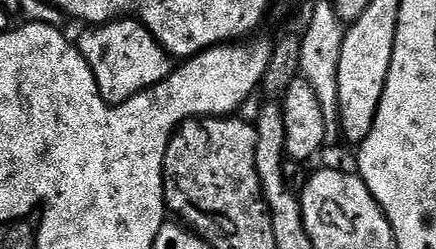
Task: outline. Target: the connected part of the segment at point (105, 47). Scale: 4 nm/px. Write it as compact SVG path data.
M119 18L106 25L83 30L76 39L78 50L92 67L101 97L110 105L119 105L159 85L174 68L170 55L164 52L162 45L137 18Z

